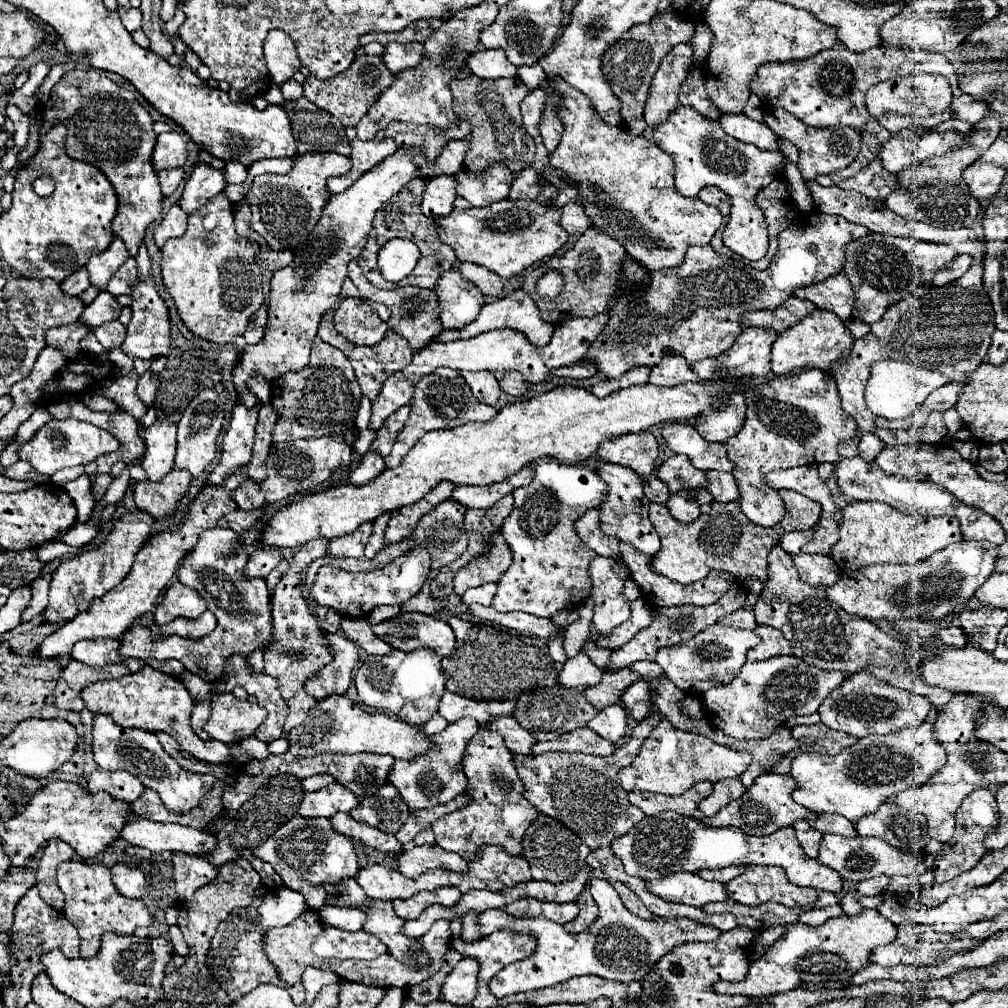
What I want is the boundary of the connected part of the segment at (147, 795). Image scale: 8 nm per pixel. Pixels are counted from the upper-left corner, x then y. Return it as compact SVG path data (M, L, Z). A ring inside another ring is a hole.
M145 788L144 793L136 799L136 803L130 803L130 807L136 815L150 819L150 821L180 823L180 825L196 827L196 811L192 811L192 815L174 815L174 813L164 809L158 793L150 788Z

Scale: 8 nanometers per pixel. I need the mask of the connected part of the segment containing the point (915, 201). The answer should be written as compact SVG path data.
M990 113L986 119L982 119L982 123L974 125L974 131L972 131L974 145L972 147L952 151L942 157L926 159L914 167L906 167L904 171L900 171L898 173L898 187L886 199L888 209L892 209L900 217L922 221L928 225L936 223L938 227L942 225L948 229L970 227L978 215L978 207L976 207L976 201L970 199L970 191L962 179L962 171L970 163L974 163L994 143L998 133L1000 133L1000 117L996 113Z

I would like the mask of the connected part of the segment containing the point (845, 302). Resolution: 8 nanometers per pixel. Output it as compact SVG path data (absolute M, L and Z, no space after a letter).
M844 275L828 277L826 281L800 287L794 291L796 297L812 301L820 309L828 309L836 313L842 321L850 319L852 307L854 307L854 291L850 287L850 281Z

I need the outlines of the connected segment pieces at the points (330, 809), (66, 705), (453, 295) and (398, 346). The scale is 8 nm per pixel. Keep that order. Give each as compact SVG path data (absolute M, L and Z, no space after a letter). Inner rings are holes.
M334 781L334 783L326 785L324 789L306 793L300 803L298 813L302 817L332 817L338 811L348 813L358 803L360 801L356 799L356 795L350 789L346 789Z
M70 659L62 669L62 675L58 677L58 683L54 689L54 705L58 709L82 711L84 701L80 699L80 691L84 687L88 687L96 681L104 681L104 679L118 679L128 673L130 673L130 669L126 669L124 665L90 667L76 659Z
M456 267L440 275L434 291L440 299L440 321L444 329L460 329L472 323L484 305L484 295L474 283L462 279L462 273Z
M346 277L344 283L342 283L342 290L335 306L322 315L322 321L320 321L320 327L318 327L318 337L320 337L322 341L326 341L326 343L338 347L338 349L350 359L350 363L352 363L352 367L354 367L354 371L356 371L356 379L358 379L358 383L360 383L362 393L364 393L370 401L374 401L374 399L378 397L378 391L382 389L384 381L386 381L392 373L402 371L402 369L410 363L412 351L410 351L410 345L406 343L406 339L402 339L402 337L400 337L398 333L394 333L392 329L388 329L386 337L384 337L378 345L372 345L372 347L360 347L360 345L354 345L354 343L350 343L348 339L344 339L344 337L334 329L333 317L336 307L348 297L360 298L360 292L352 281Z

